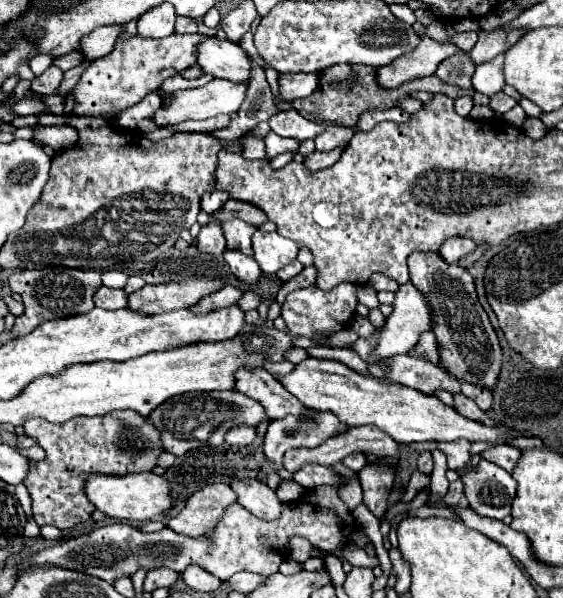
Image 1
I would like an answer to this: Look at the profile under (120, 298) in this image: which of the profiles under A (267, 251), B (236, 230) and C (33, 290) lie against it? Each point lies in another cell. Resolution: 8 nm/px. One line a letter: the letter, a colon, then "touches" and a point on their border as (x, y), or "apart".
A: apart
B: apart
C: touches (94, 295)

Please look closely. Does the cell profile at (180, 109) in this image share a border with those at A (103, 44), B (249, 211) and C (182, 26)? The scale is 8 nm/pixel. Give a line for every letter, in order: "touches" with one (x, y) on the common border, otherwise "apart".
A: apart
B: apart
C: apart

